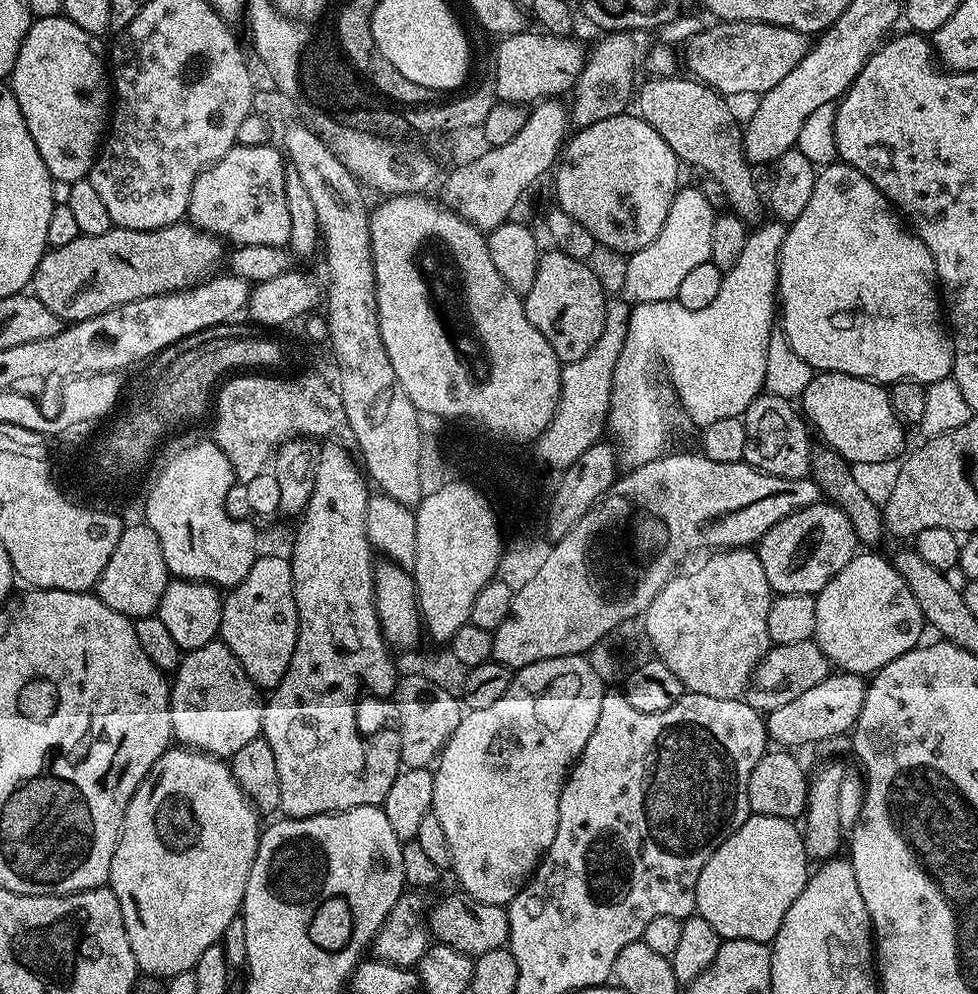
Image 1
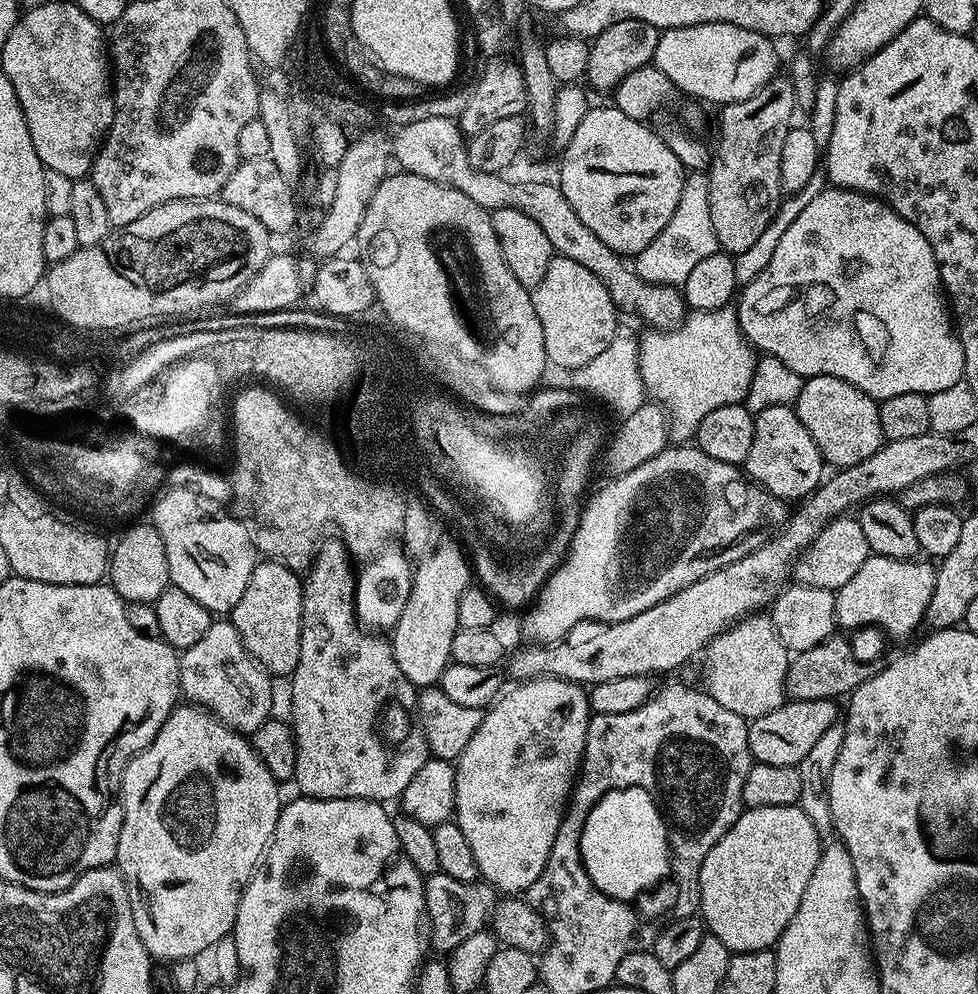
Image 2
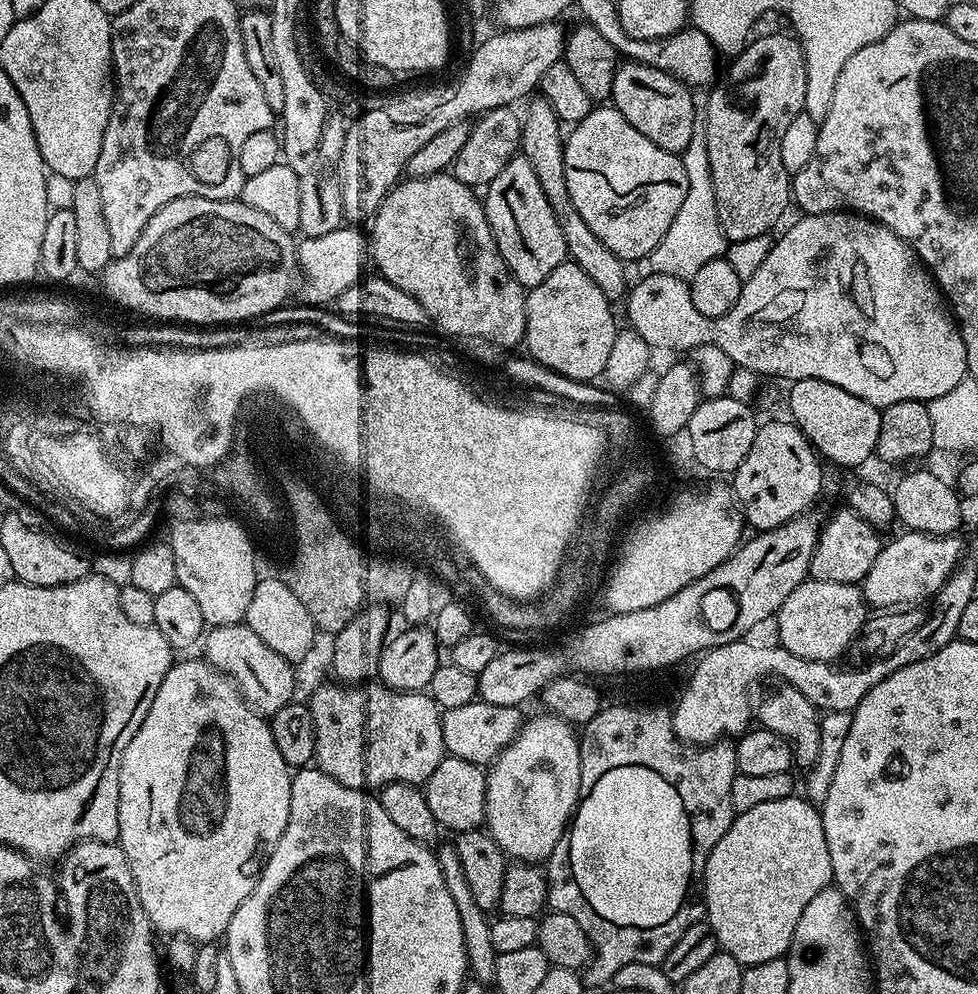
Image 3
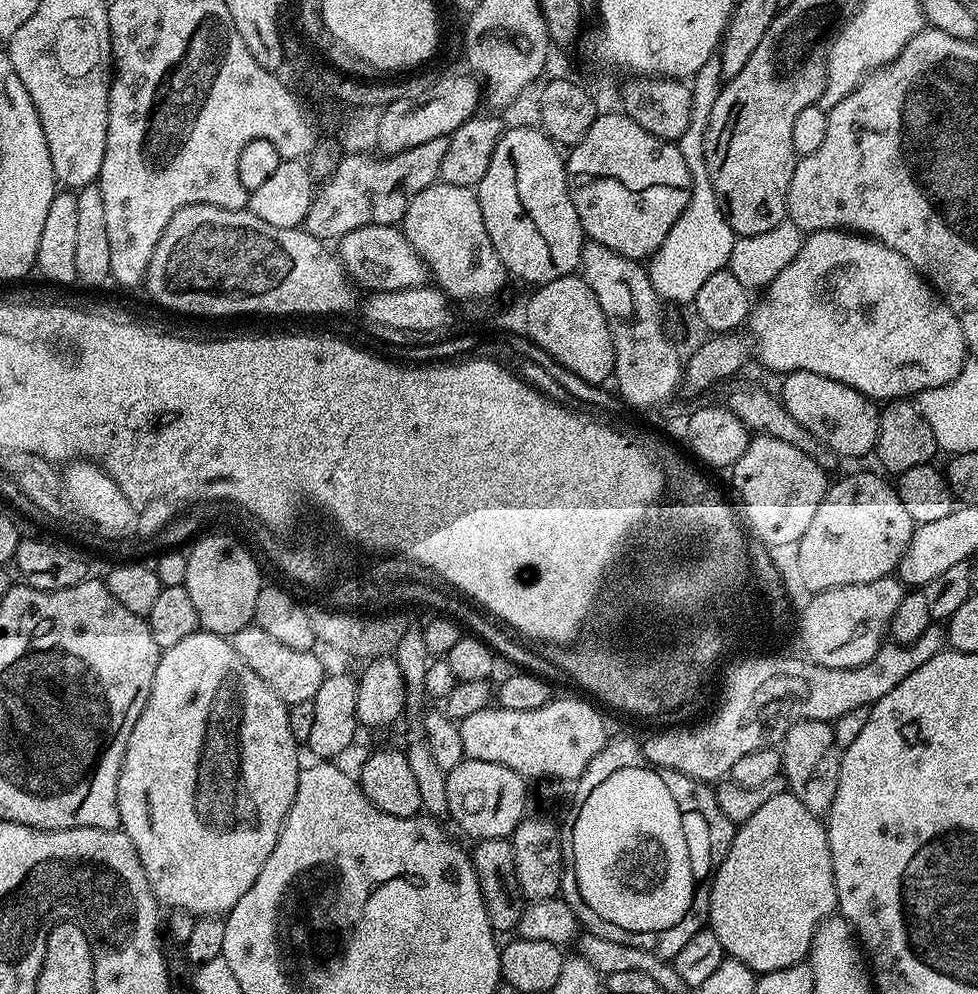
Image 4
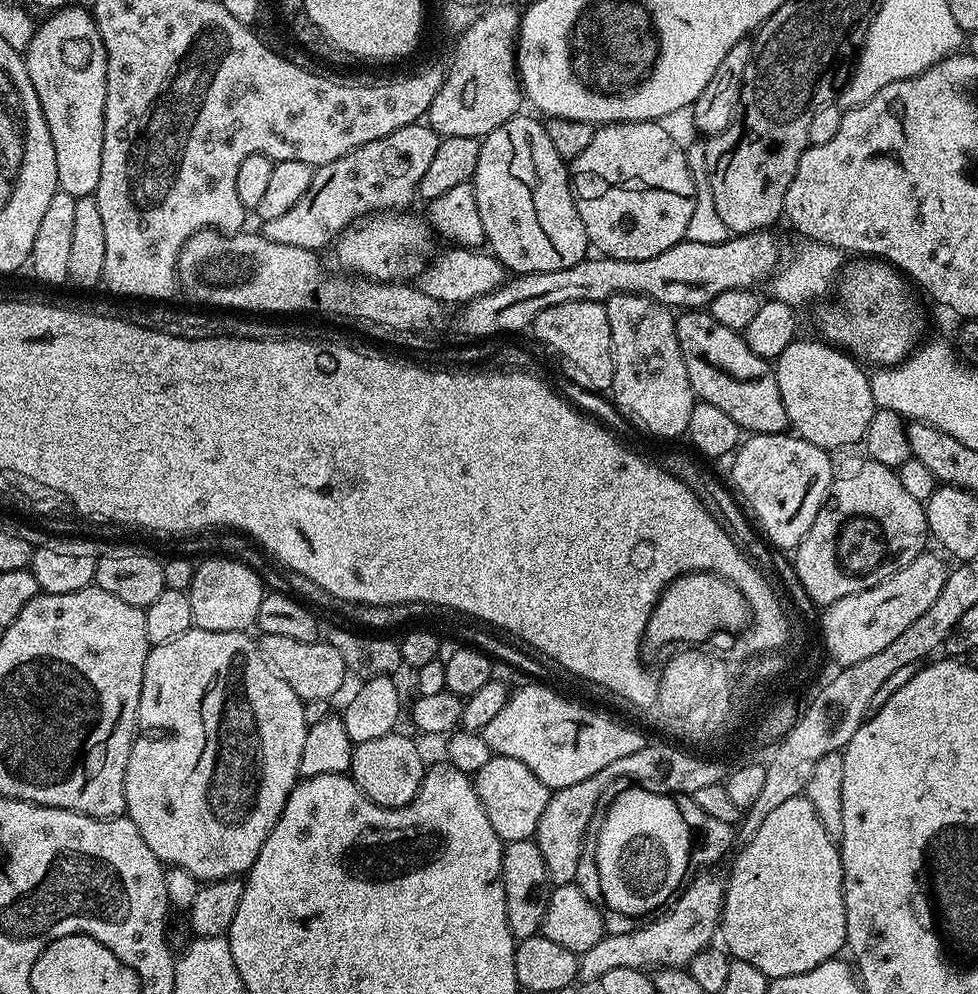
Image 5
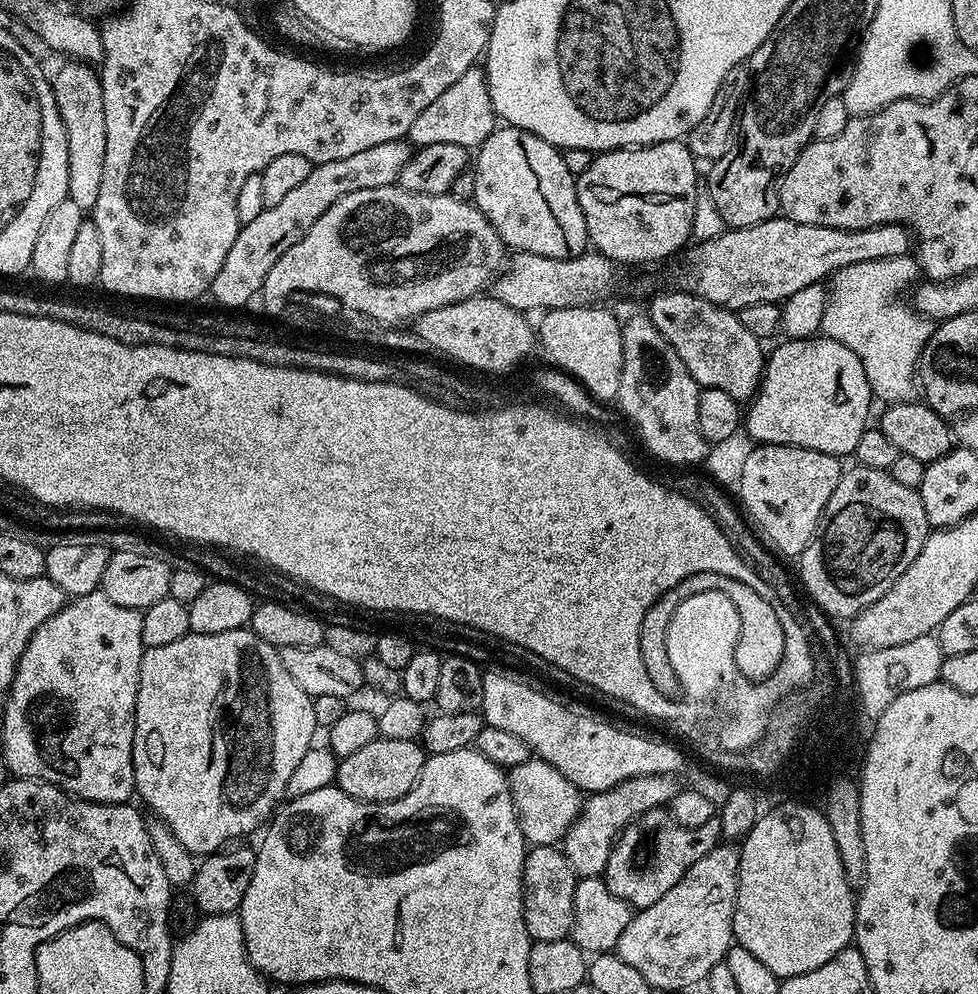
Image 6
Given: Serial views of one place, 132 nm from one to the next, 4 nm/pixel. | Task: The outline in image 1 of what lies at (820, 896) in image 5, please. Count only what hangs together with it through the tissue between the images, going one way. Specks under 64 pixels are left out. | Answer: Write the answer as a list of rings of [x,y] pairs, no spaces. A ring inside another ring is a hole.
[[[749,815],[748,820],[742,822],[742,826],[738,826],[738,830],[734,830],[734,834],[730,834],[730,838],[726,838],[726,842],[722,842],[722,846],[718,846],[718,850],[714,850],[714,854],[710,854],[706,866],[702,866],[696,883],[696,912],[702,918],[706,918],[706,922],[710,922],[710,926],[714,926],[714,930],[720,935],[721,941],[753,940],[768,944],[778,934],[778,930],[786,918],[786,910],[790,910],[790,906],[794,906],[794,898],[798,898],[798,894],[802,894],[810,875],[810,867],[808,868],[808,866],[810,866],[810,859],[804,849],[804,838],[801,829],[793,821],[774,818],[773,816]]]

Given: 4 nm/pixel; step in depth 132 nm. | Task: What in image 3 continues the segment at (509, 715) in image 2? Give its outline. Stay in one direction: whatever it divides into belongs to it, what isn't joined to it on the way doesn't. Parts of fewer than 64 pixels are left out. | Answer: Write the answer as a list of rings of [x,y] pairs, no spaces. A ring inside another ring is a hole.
[[[543,715],[536,716],[533,720],[525,719],[521,723],[518,735],[502,749],[499,756],[492,761],[486,772],[488,777],[488,781],[486,782],[486,810],[484,811],[486,831],[489,836],[494,838],[494,842],[498,842],[498,846],[503,850],[505,857],[511,858],[516,862],[547,861],[554,850],[554,846],[558,846],[562,834],[568,831],[572,814],[576,810],[576,801],[580,799],[580,741],[578,739],[577,729],[569,724],[567,720],[561,718],[561,716]]]

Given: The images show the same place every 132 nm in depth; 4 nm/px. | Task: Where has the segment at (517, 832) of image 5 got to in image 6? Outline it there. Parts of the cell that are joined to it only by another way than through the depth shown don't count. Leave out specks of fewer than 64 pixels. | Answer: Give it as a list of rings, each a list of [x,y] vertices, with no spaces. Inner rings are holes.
[[[529,758],[522,766],[514,766],[507,773],[508,789],[516,807],[516,817],[520,819],[520,829],[529,845],[559,845],[570,826],[578,818],[582,807],[582,793],[579,788],[566,778],[566,774],[558,774],[550,762],[539,758]]]

